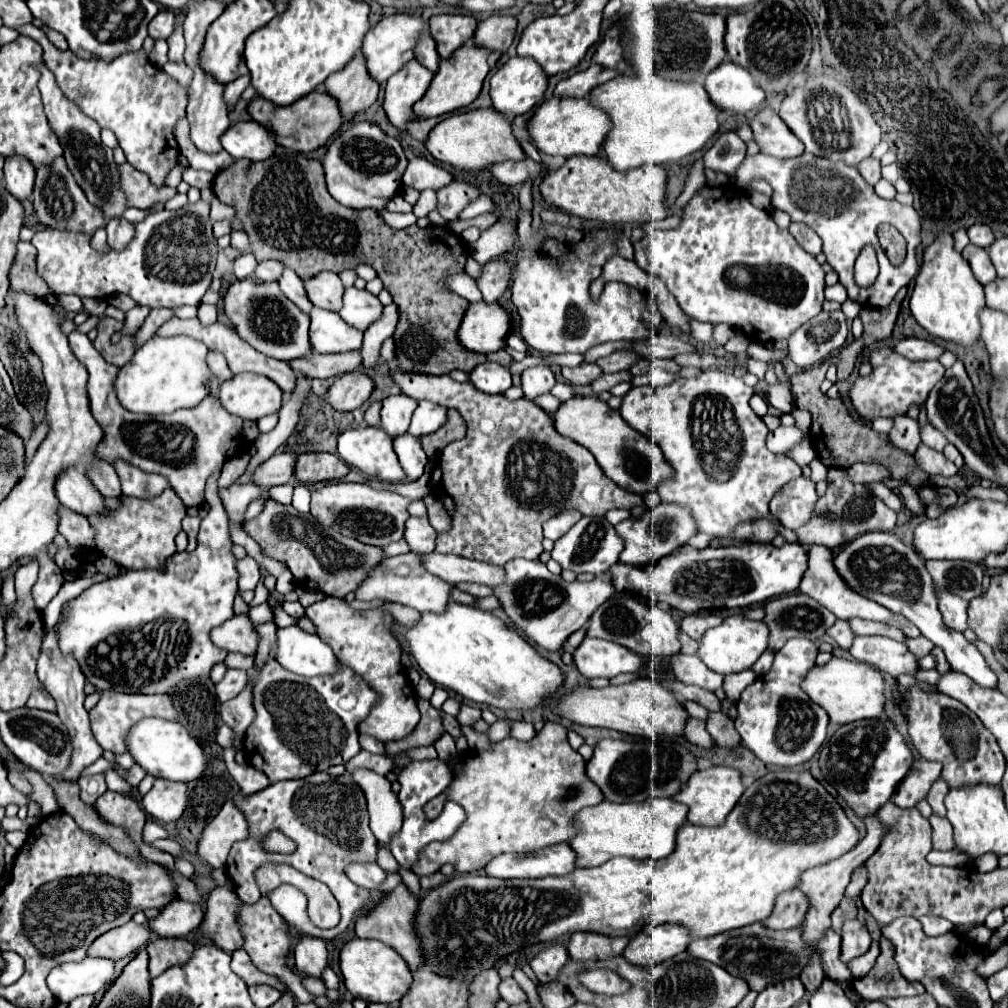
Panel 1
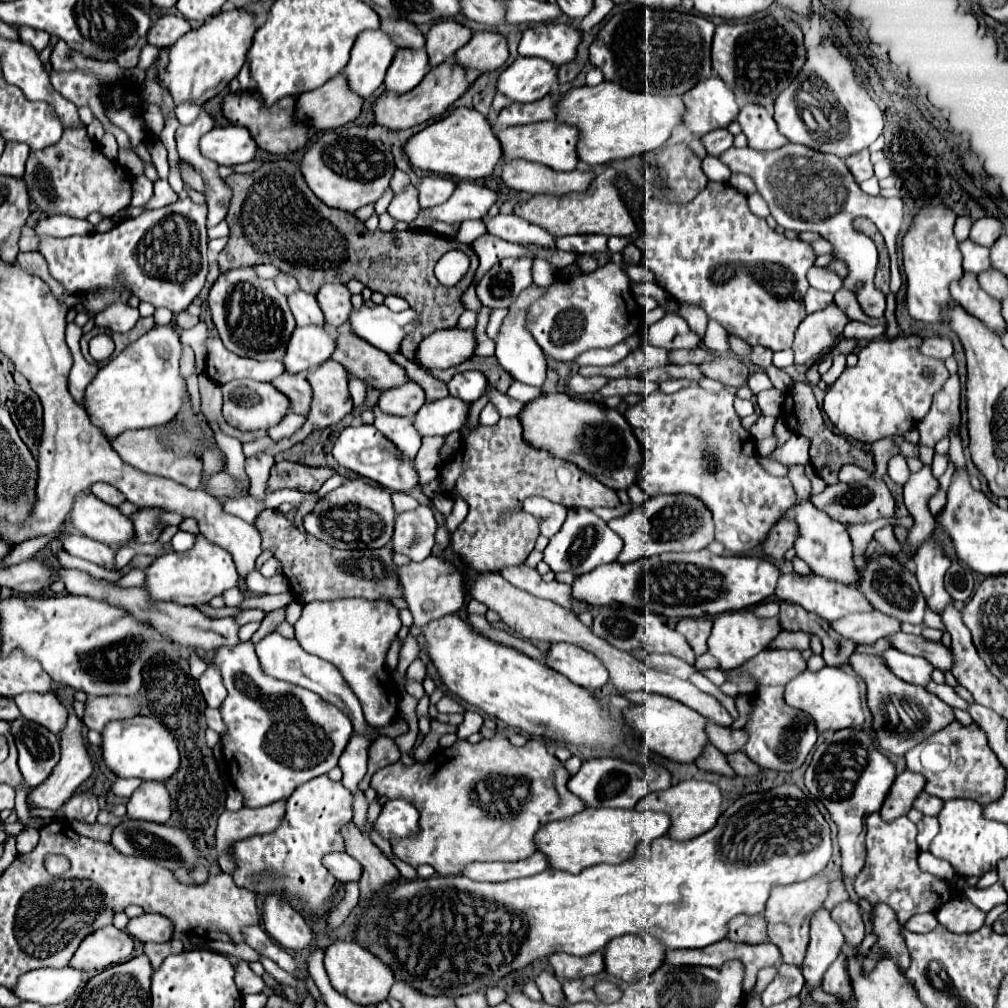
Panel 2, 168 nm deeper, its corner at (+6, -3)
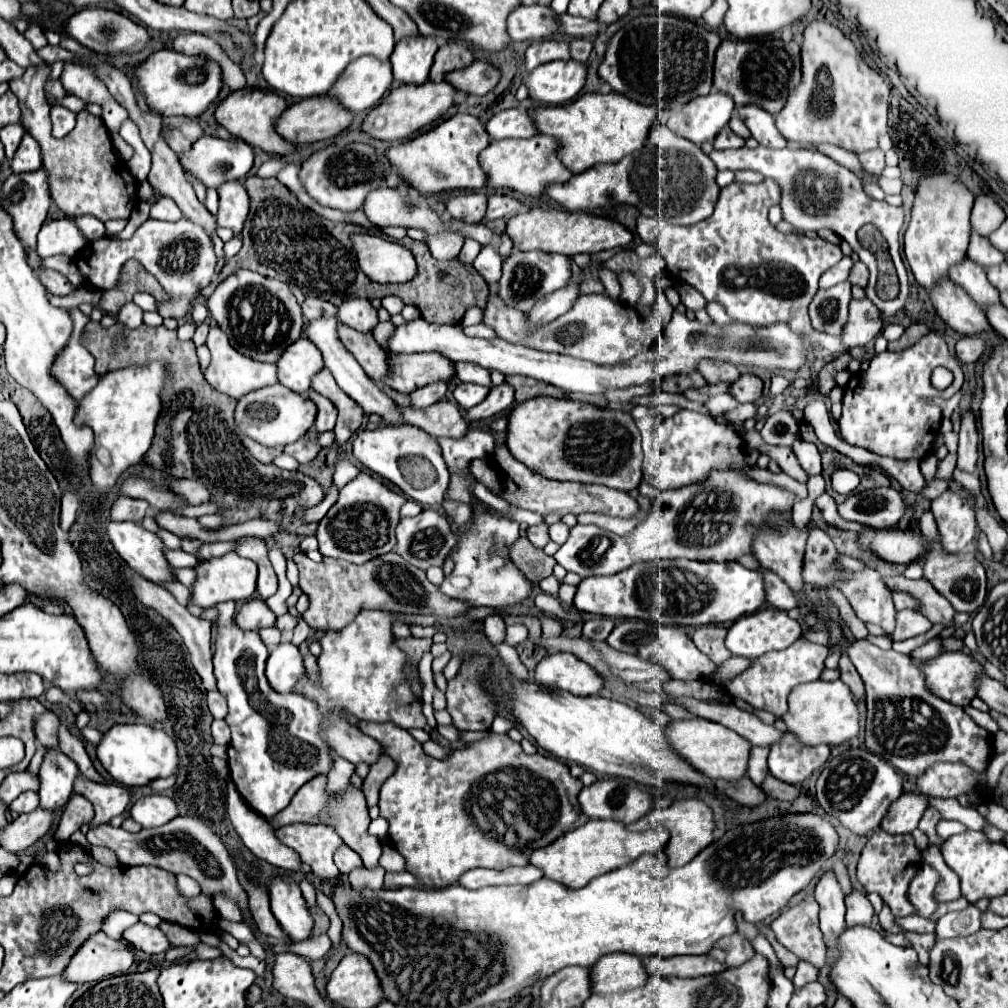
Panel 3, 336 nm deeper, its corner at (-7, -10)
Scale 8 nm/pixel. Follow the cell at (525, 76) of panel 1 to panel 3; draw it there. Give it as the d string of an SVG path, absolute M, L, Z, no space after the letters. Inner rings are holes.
M554 60L542 64L528 76L530 98L542 104L564 104L582 90L586 74L586 64L576 60Z

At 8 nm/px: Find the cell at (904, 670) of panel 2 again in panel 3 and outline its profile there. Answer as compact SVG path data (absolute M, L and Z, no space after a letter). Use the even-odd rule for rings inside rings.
M944 652L920 668L926 674L928 686L952 704L966 706L976 696L978 680L986 674L984 666L964 652Z

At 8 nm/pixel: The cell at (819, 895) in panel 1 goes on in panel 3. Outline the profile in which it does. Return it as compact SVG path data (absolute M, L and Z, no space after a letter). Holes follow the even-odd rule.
M808 898L798 906L784 910L770 924L778 942L784 944L798 958L808 960L816 968L826 964L826 944L822 940L822 932L818 928L818 904Z

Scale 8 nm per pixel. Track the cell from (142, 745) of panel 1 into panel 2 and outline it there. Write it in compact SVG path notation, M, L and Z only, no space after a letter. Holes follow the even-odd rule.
M133 717L127 721L113 721L103 731L103 759L117 777L139 777L143 781L165 781L181 767L177 743L167 727L153 717Z

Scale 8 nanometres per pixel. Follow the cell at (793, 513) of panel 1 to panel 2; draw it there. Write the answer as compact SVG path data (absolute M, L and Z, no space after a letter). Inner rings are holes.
M797 499L793 507L783 511L781 521L795 521L797 523L797 539L795 539L795 551L797 555L807 561L807 565L817 571L819 575L829 575L829 579L841 579L843 583L853 583L853 547L849 533L841 523L833 521L823 511L815 509L815 505L809 499Z

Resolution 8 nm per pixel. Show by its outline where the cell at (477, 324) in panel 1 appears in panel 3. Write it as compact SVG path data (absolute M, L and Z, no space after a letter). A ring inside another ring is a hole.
M438 352L422 354L388 354L388 376L386 386L396 392L410 394L436 380L452 380L454 368L446 356Z

